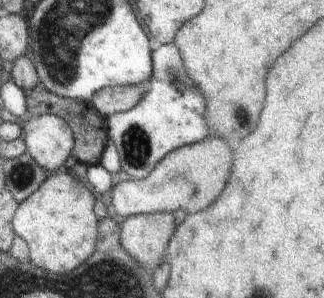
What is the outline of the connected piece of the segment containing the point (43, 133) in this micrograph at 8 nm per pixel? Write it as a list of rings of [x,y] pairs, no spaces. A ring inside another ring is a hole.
[[[54,114],[26,117],[22,121],[27,152],[48,173],[53,173],[71,156],[75,139],[71,127]]]

